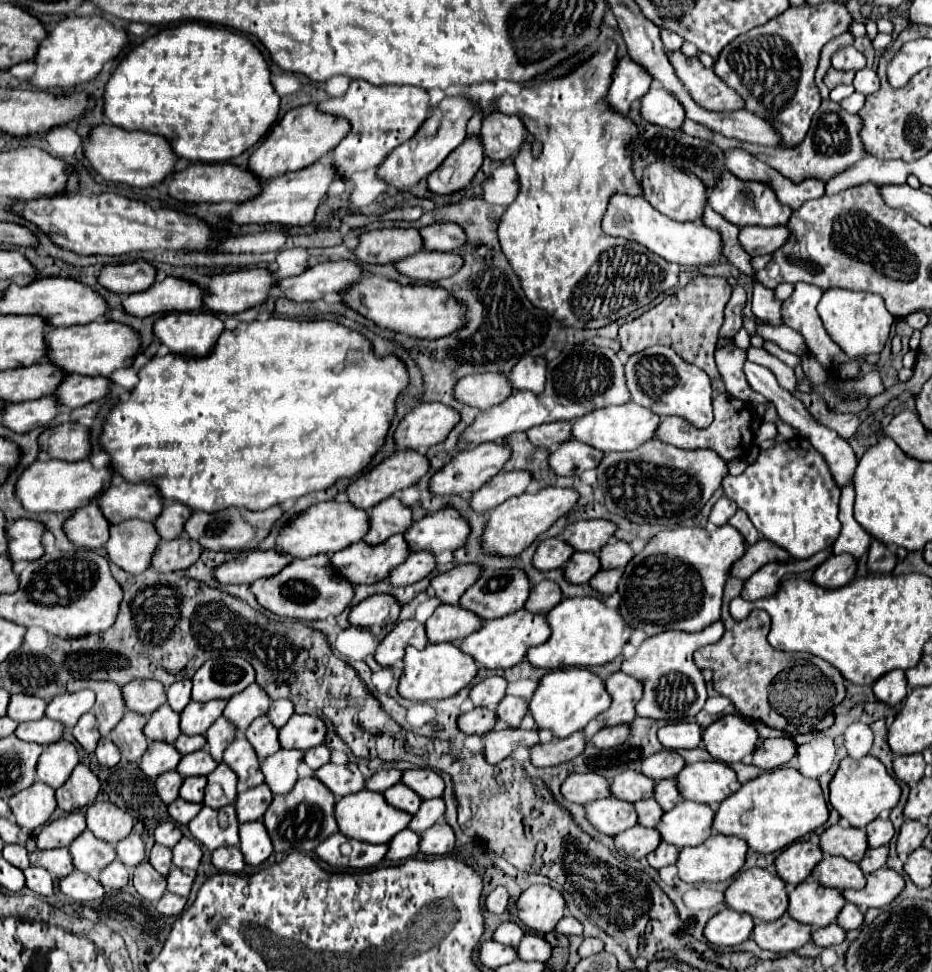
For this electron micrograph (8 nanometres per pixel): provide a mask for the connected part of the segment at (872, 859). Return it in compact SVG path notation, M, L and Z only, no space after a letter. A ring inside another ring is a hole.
M883 845L883 847L877 847L877 849L869 849L867 855L863 857L863 861L859 863L859 867L863 869L863 873L873 873L877 869L881 869L885 863L887 863L887 857L889 857L889 847Z

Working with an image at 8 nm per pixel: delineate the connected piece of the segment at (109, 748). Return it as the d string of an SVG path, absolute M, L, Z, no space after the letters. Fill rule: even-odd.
M101 737L99 743L97 743L97 749L95 749L95 757L99 759L101 765L105 767L113 767L119 763L119 749L115 747L113 741Z

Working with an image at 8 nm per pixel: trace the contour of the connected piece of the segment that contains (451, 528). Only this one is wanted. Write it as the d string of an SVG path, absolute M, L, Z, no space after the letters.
M445 507L437 513L425 515L421 521L415 521L405 533L405 541L411 551L455 551L465 545L467 535L471 533L469 523L459 515L459 511Z

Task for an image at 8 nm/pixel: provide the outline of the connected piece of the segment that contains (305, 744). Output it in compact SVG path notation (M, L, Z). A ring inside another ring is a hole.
M293 715L291 721L279 729L279 741L283 749L311 749L325 743L327 727L319 717L313 715Z

